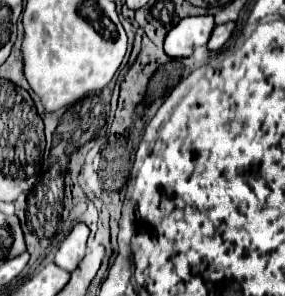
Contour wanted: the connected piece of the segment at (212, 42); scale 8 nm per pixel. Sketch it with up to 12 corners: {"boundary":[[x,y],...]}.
{"boundary":[[234,22],[217,25],[207,47],[217,51],[233,33]]}

